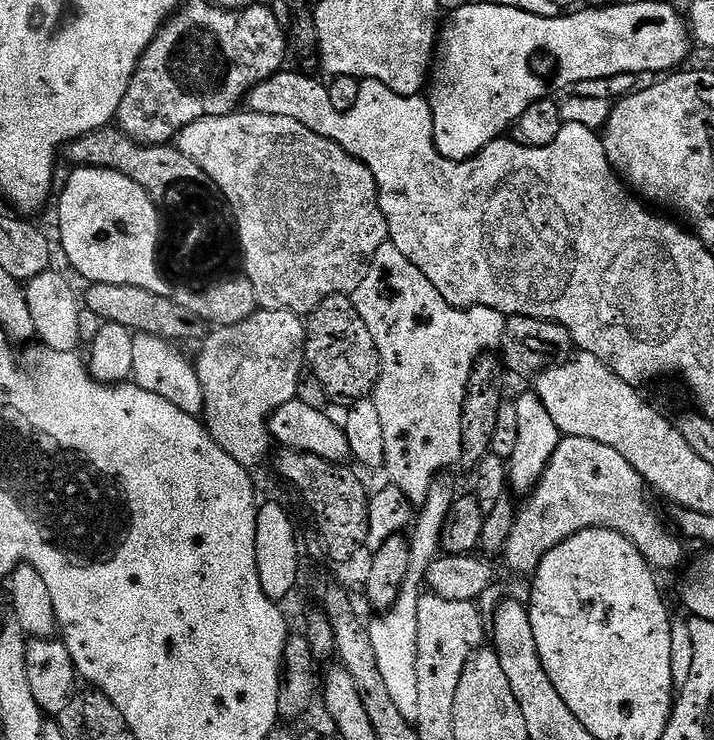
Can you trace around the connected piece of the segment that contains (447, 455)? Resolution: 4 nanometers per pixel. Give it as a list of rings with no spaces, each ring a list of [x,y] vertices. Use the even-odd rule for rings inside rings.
[[[391,242],[383,244],[383,246],[372,256],[372,263],[368,266],[368,272],[362,278],[362,282],[356,287],[354,293],[356,309],[362,318],[362,322],[366,322],[366,326],[370,330],[370,334],[374,334],[376,345],[380,351],[380,377],[376,383],[376,391],[374,399],[379,408],[379,414],[382,417],[383,437],[386,438],[386,454],[384,455],[383,467],[388,468],[387,478],[393,485],[400,488],[404,493],[408,503],[412,506],[421,506],[426,502],[427,494],[430,491],[431,483],[434,482],[436,476],[440,475],[443,470],[449,469],[450,464],[459,465],[460,455],[462,454],[462,414],[463,402],[467,397],[468,384],[471,381],[472,370],[475,362],[486,350],[496,350],[504,343],[504,322],[505,315],[493,308],[455,308],[450,302],[446,302],[446,298],[438,289],[430,282],[430,278],[426,276],[418,268],[414,266],[414,262],[410,262],[410,258],[398,249]]]

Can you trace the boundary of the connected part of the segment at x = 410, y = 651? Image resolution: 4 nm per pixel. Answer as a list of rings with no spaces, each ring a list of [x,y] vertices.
[[[411,584],[404,592],[398,594],[392,607],[387,609],[370,624],[374,654],[378,658],[378,670],[386,681],[386,690],[394,698],[394,706],[402,718],[415,722],[418,718],[418,602],[416,587]]]

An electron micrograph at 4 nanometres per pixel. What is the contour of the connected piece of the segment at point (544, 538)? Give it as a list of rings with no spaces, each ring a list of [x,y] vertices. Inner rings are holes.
[[[564,436],[558,450],[554,450],[554,458],[550,458],[542,478],[536,487],[527,493],[525,500],[528,501],[519,505],[514,530],[506,542],[502,559],[508,563],[510,571],[532,574],[535,573],[541,558],[550,550],[554,550],[554,546],[558,546],[566,538],[584,528],[613,528],[638,546],[641,554],[648,559],[653,569],[676,567],[679,569],[686,560],[686,555],[684,556],[685,541],[675,531],[672,533],[668,529],[668,524],[664,521],[663,514],[656,509],[651,495],[653,496],[653,493],[650,491],[649,485],[645,484],[638,474],[638,470],[634,470],[634,466],[630,466],[630,462],[626,462],[626,458],[622,458],[622,454],[618,454],[618,450],[614,450],[602,442],[594,442],[590,438]]]

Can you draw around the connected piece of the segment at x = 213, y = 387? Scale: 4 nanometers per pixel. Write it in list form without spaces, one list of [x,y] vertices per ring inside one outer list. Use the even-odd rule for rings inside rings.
[[[264,308],[242,322],[225,324],[225,328],[220,328],[217,332],[209,331],[203,337],[199,345],[200,357],[195,357],[194,360],[197,376],[204,388],[202,420],[214,442],[218,442],[218,446],[222,446],[230,458],[242,465],[253,466],[267,454],[268,447],[273,447],[274,444],[272,435],[268,432],[268,419],[274,410],[278,410],[278,406],[286,406],[286,402],[297,399],[300,375],[306,372],[306,324],[297,313],[288,312],[284,308]]]

